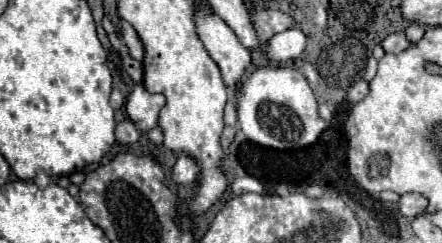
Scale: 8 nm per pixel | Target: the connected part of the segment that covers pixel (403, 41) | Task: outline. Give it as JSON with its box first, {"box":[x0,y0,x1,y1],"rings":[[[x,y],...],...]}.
{"box":[381,32,413,52],"rings":[[[395,32],[395,34],[389,34],[389,36],[381,42],[381,46],[385,48],[385,52],[403,52],[403,50],[411,48],[413,42],[407,40],[405,32]]]}

